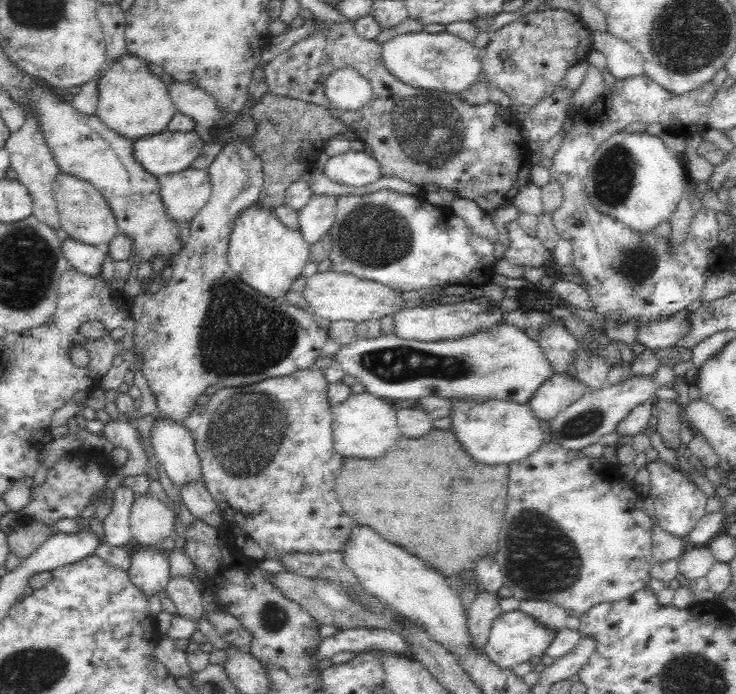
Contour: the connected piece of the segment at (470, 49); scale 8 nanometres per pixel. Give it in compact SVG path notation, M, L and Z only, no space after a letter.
M408 32L394 36L381 46L382 60L390 75L410 87L459 93L474 86L482 72L480 50L448 32Z

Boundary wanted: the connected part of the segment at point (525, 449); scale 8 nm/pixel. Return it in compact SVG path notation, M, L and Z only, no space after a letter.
M454 398L451 402L452 432L462 448L478 462L507 464L522 460L546 442L530 405L511 400Z

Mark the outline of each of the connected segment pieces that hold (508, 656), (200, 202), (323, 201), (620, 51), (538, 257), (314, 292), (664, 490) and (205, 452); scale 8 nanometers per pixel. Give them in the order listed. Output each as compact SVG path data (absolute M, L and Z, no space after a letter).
M520 609L509 612L502 611L502 614L494 620L484 651L492 664L499 666L499 668L512 669L516 665L528 661L533 656L543 655L556 634L557 632L545 628L534 620L534 617L522 612Z
M185 168L157 177L166 213L178 225L191 222L211 195L208 168Z
M316 196L299 210L298 224L303 239L314 244L328 233L335 221L336 196Z
M590 31L592 50L606 57L607 69L616 80L643 75L643 55L628 43L606 32Z
M515 220L506 225L506 230L509 233L509 245L503 258L510 264L539 267L553 258L552 252L544 247L538 237L528 236Z
M331 268L317 271L306 280L307 284L302 292L303 304L308 304L307 309L314 315L327 318L330 321L353 320L360 324L362 321L380 319L388 314L395 315L406 306L402 291L393 290L372 280L364 280L351 274L336 272Z
M662 459L647 461L645 467L649 472L650 481L647 496L654 500L659 526L673 536L684 538L690 535L690 532L702 519L702 516L707 514L706 505L708 497L690 479L677 475L672 466L662 461Z
M308 367L296 372L291 372L286 376L262 380L258 384L249 384L239 387L218 387L217 391L210 395L207 404L195 404L186 415L183 424L194 437L195 449L202 471L203 482L209 494L212 496L216 507L220 510L222 521L225 526L236 526L242 529L248 538L257 542L266 553L265 559L282 559L282 556L291 553L330 553L342 551L346 539L352 534L353 521L344 512L337 500L334 490L335 478L340 474L343 456L340 456L333 447L332 409L328 403L328 381L324 377L322 369Z

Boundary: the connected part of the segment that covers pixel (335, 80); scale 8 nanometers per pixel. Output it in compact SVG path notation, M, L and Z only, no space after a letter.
M350 67L330 74L324 91L332 107L346 112L362 112L373 95L368 80Z

